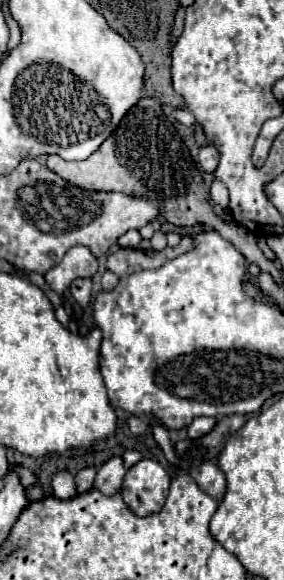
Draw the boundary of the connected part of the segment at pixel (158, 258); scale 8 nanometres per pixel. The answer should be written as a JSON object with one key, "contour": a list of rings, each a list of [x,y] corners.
{"contour":[[[184,237],[176,249],[166,247],[164,251],[152,251],[152,253],[140,253],[138,249],[118,249],[108,257],[108,269],[114,271],[118,277],[128,277],[142,269],[158,269],[168,261],[168,257],[172,259],[188,249],[190,249],[188,237]]]}

